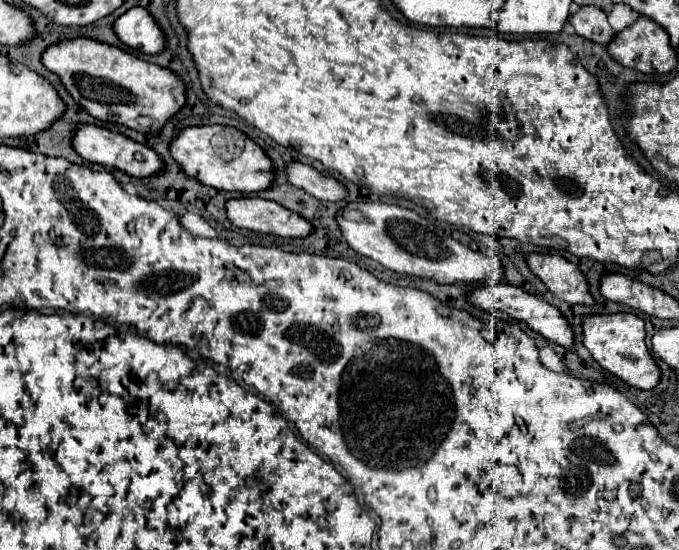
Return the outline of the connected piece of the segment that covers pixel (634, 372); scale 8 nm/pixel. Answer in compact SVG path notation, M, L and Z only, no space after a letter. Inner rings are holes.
M631 313L615 315L589 315L583 317L585 347L591 351L593 359L613 375L621 377L637 389L653 389L661 379L661 369L657 367L653 355L645 345L645 323L641 317Z

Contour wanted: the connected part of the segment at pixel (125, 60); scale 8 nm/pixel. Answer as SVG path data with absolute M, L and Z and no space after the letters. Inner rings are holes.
M77 37L51 45L43 53L43 65L61 77L69 95L93 117L119 123L135 131L155 133L187 105L185 83L173 71L95 39ZM143 115L153 119L151 127L139 125L139 117Z

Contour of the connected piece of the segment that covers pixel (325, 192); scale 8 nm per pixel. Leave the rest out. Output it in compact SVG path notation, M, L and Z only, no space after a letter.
M297 161L289 165L289 183L299 189L305 189L309 195L321 201L343 201L349 195L349 191L335 177L321 175L311 165Z

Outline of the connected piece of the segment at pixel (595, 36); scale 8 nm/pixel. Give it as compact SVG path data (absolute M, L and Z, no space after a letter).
M587 5L587 7L581 7L571 19L569 23L575 27L575 33L593 41L593 43L601 43L601 45L607 45L613 37L615 37L615 31L613 27L609 25L607 21L607 15L595 7L595 5Z

